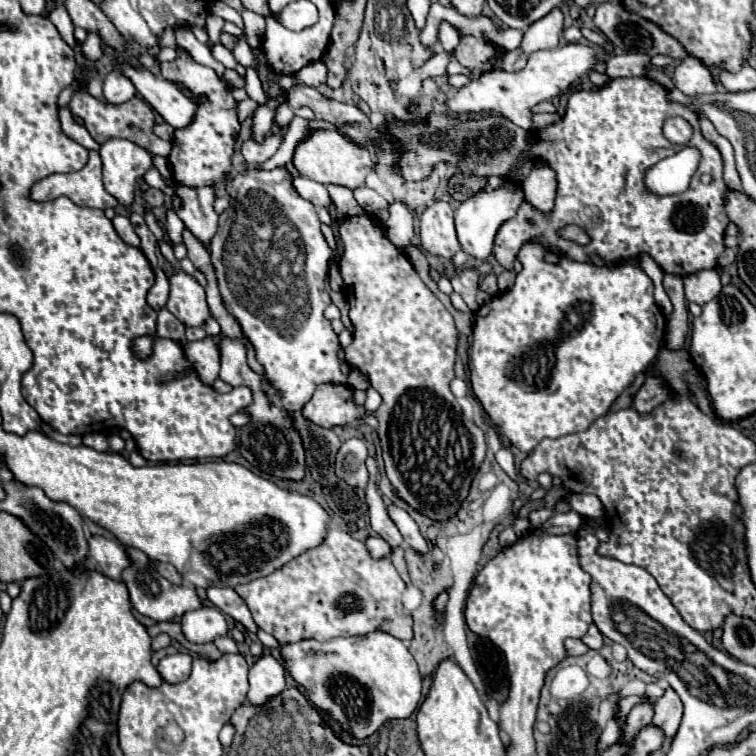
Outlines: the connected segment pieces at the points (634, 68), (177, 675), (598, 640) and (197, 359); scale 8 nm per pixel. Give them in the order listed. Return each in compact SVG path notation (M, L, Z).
M621 54L607 62L607 76L615 78L637 78L647 76L651 57L648 54Z
M177 652L177 654L165 656L157 668L165 682L177 684L187 680L187 676L191 674L191 664L193 664L193 658L187 652Z
M591 624L591 628L589 628L589 632L581 638L589 648L593 648L593 650L599 650L601 646L603 646L603 634L599 632L599 628L595 626L595 624Z
M205 336L203 340L187 342L185 354L187 362L191 364L191 370L199 376L199 380L207 386L211 386L219 376L219 342L221 336Z

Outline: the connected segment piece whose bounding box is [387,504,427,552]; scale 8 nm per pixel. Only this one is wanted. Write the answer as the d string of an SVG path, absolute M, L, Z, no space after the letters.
M395 504L387 506L387 512L389 512L391 520L395 522L395 526L399 528L399 532L403 534L405 542L407 542L411 548L415 548L417 552L427 552L427 542L425 542L425 538L419 534L419 528L417 528L415 520L413 520L403 508L399 508L399 506L395 506Z

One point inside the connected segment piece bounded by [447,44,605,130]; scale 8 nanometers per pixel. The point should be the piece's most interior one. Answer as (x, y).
(549, 73)

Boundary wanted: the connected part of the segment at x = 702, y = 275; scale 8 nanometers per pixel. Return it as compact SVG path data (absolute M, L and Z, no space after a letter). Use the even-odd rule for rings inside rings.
M701 270L683 278L687 302L697 302L699 306L707 304L721 292L719 274L715 270Z

